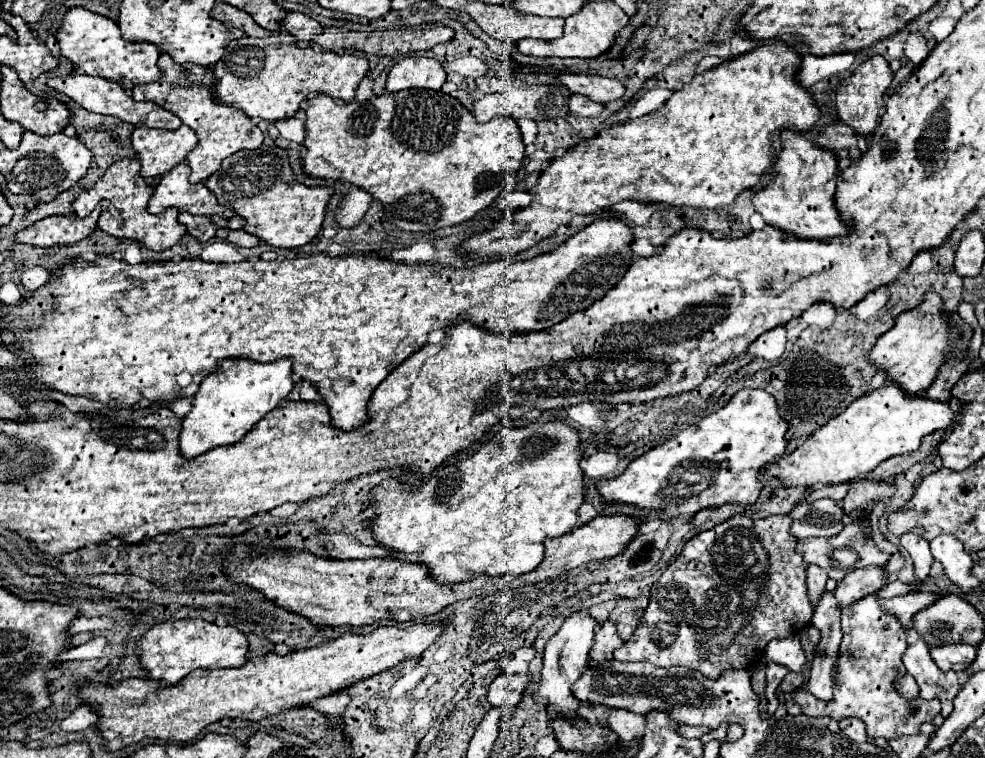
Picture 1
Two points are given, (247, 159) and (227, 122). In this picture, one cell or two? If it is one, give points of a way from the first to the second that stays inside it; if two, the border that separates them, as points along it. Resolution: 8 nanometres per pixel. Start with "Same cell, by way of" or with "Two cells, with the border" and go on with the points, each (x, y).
Two cells, with the border (205, 183), (214, 172), (217, 172), (217, 169), (220, 169), (222, 162), (228, 156), (240, 150), (256, 150), (256, 148), (261, 148), (263, 145)

